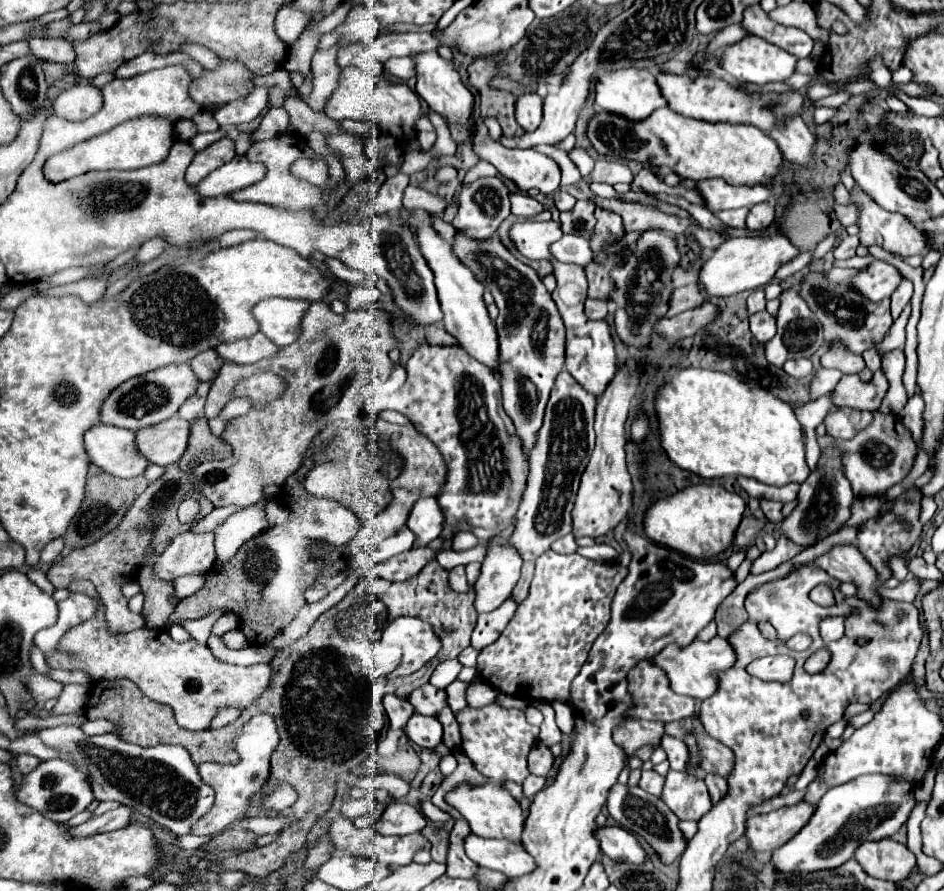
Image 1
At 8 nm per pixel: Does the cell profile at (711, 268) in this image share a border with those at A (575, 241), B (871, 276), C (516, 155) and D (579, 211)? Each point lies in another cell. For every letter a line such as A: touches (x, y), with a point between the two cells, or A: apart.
A: apart
B: apart
C: apart
D: apart

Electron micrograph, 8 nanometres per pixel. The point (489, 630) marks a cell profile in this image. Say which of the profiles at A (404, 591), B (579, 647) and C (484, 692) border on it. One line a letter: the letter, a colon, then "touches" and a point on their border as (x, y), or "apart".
A: touches (473, 630)
B: touches (501, 632)
C: apart

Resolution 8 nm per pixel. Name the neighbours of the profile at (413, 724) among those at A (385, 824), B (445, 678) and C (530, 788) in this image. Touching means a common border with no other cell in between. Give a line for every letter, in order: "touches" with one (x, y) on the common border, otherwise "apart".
A: apart
B: apart
C: apart

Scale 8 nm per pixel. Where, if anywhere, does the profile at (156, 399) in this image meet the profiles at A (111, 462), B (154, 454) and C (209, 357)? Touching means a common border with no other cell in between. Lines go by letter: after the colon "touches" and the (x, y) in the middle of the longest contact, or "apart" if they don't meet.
A: touches (117, 426)
B: touches (154, 424)
C: touches (192, 371)

